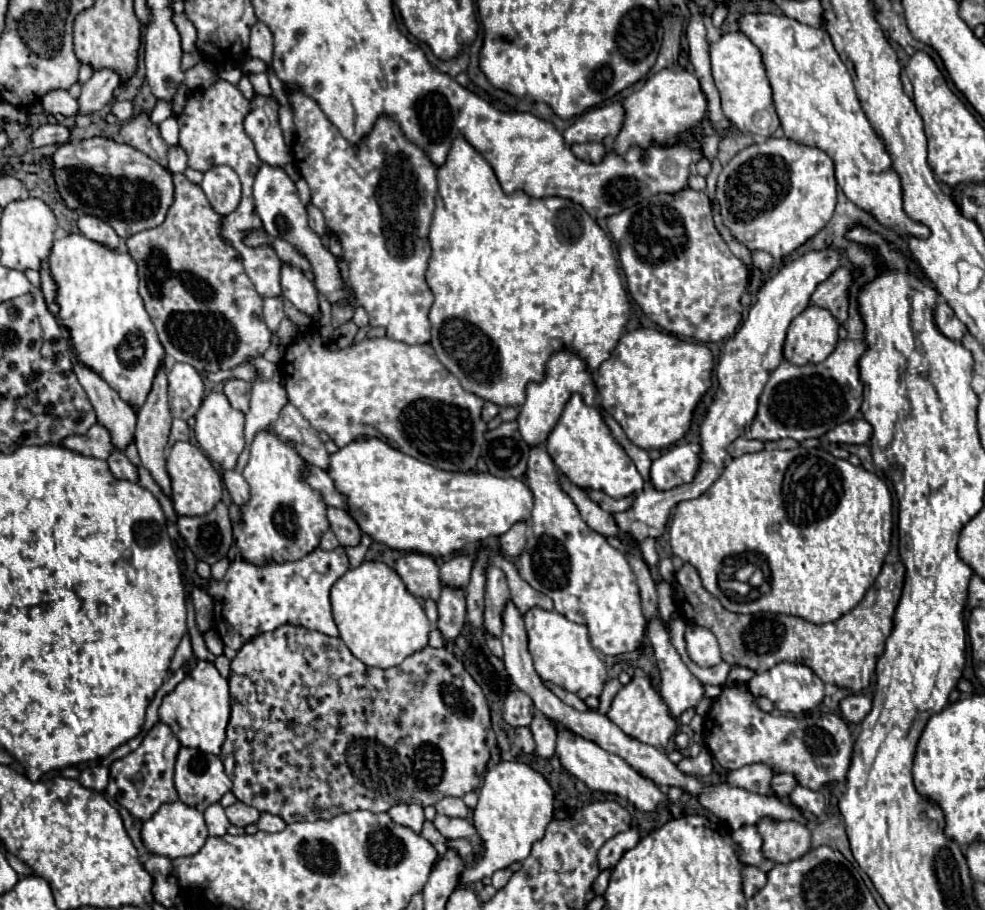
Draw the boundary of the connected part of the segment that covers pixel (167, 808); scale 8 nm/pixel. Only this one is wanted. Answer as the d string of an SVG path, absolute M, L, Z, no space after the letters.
M184 802L174 804L162 804L162 808L144 822L142 826L142 842L152 854L168 856L168 858L180 858L180 856L192 856L196 854L202 844L208 838L208 828L204 824L204 816L196 810L186 806Z

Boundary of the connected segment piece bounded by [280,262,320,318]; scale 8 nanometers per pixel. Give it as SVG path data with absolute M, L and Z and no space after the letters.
M282 264L280 270L280 280L282 280L282 296L290 300L298 310L310 314L316 318L318 314L318 296L314 284L304 276L302 270L294 268L292 264Z

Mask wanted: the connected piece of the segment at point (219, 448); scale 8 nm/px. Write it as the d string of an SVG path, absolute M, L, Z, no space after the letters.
M210 392L202 400L202 406L196 414L194 434L196 434L200 448L206 452L210 460L218 462L226 470L232 470L236 466L240 452L244 450L244 412L230 408L230 402L226 400L224 392Z

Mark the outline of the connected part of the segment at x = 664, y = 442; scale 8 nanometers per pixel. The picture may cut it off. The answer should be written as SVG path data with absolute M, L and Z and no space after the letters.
M638 328L624 334L610 354L606 362L598 368L598 396L600 406L622 426L626 436L644 450L650 448L666 448L676 444L684 438L684 434L692 426L694 410L706 396L708 388L712 386L712 370L714 370L714 356L712 352L698 342L684 342L668 332L660 332L656 328Z

